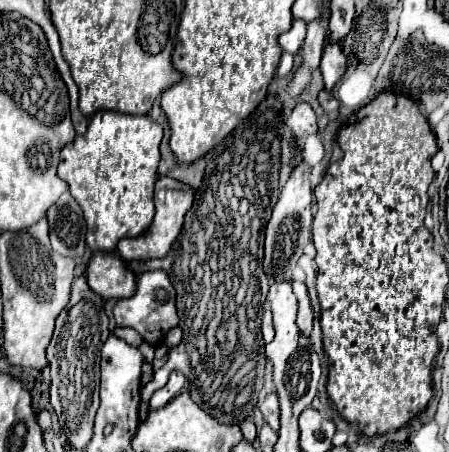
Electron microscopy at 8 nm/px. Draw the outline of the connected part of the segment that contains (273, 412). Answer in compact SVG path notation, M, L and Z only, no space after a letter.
M271 393L265 397L265 401L259 403L259 409L265 417L265 423L273 429L279 431L279 403L277 403L277 393Z

